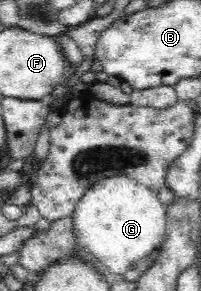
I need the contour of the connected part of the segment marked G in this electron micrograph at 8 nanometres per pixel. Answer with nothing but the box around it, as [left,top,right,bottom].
[72,174,166,275]

